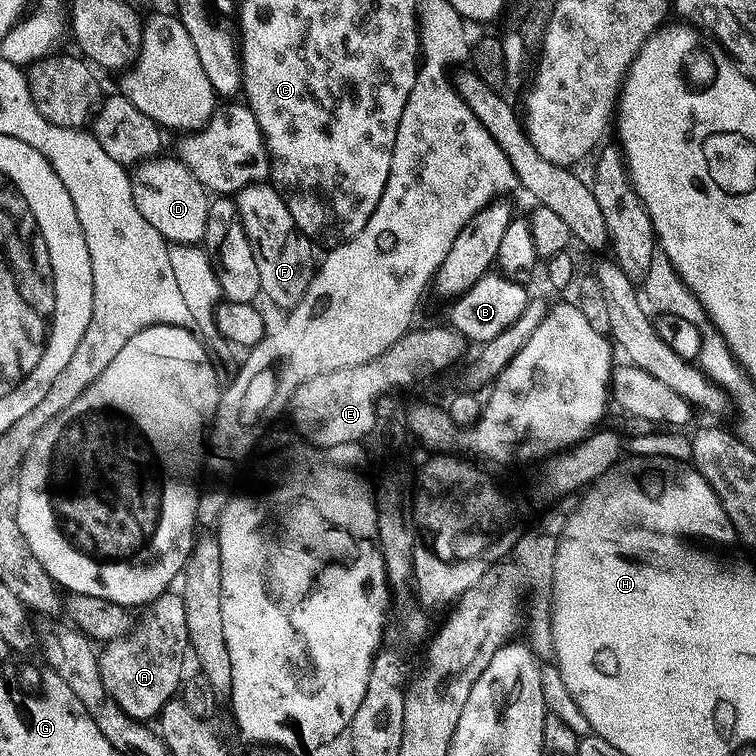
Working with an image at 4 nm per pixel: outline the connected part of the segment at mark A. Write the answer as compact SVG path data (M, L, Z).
M174 593L159 596L143 613L145 616L141 620L139 617L129 636L111 640L99 653L100 673L108 695L132 720L155 721L177 697L185 679L186 656L191 649L188 619L183 595Z

